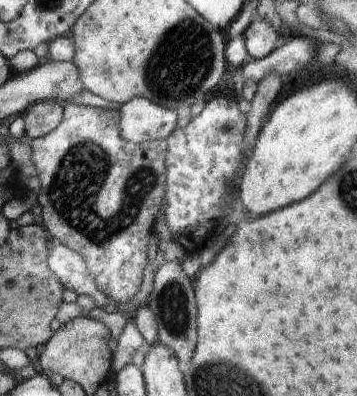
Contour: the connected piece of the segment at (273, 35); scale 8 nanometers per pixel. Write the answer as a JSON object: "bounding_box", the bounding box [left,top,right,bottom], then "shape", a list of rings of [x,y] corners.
{"bounding_box":[242,16,279,59],"shape":[[[255,16],[251,24],[243,31],[242,36],[245,39],[251,59],[264,59],[273,54],[279,46],[279,32],[275,27],[265,19]]]}

